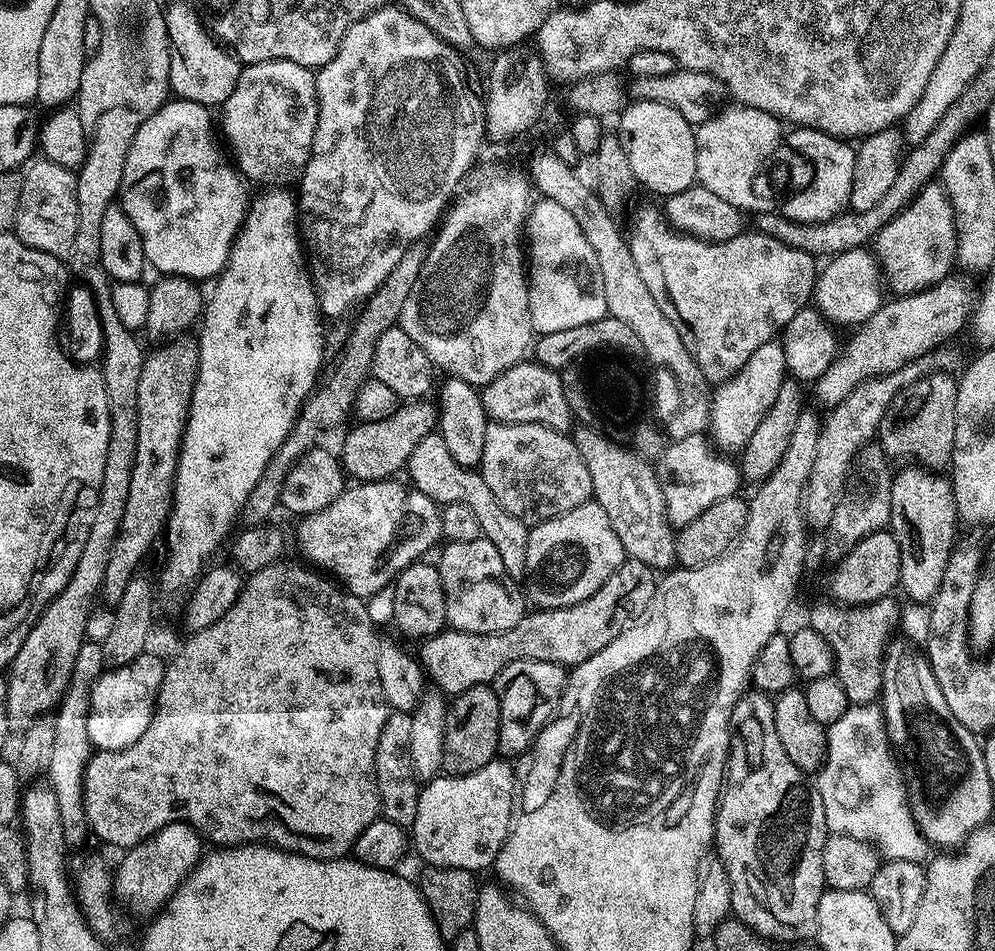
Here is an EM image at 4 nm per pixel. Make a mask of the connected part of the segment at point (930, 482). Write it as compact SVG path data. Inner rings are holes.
M904 472L898 480L892 480L892 505L890 506L890 531L900 547L899 587L909 596L913 605L927 605L942 586L942 574L946 574L946 562L957 543L956 503L952 486L943 475L928 472Z

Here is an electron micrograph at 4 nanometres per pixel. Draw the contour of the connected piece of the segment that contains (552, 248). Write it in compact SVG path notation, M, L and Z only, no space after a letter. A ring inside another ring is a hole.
M543 198L535 201L526 225L526 256L533 333L545 336L554 334L554 330L574 330L574 326L586 326L586 322L608 315L598 258L594 258L594 250L590 250L578 222L558 202Z

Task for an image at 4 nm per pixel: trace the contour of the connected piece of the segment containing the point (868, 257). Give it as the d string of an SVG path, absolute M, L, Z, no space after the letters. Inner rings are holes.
M867 247L846 250L831 257L825 264L828 265L825 268L823 265L816 277L814 304L819 308L820 313L835 325L864 324L870 318L870 314L874 314L884 305L886 280L882 275L882 267L875 251Z

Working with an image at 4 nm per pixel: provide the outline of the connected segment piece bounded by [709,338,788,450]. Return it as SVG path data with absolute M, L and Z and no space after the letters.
M773 338L766 341L762 346L758 346L758 350L754 350L754 354L750 354L746 366L739 371L738 375L733 376L731 380L719 385L713 391L709 427L717 449L728 450L724 448L736 448L735 450L740 450L743 449L746 442L750 442L750 434L754 434L754 430L758 430L758 422L762 422L762 418L766 418L766 410L770 410L770 406L774 406L774 398L778 398L778 389L781 388L782 382L787 376L788 367L786 366L783 343L779 339Z

